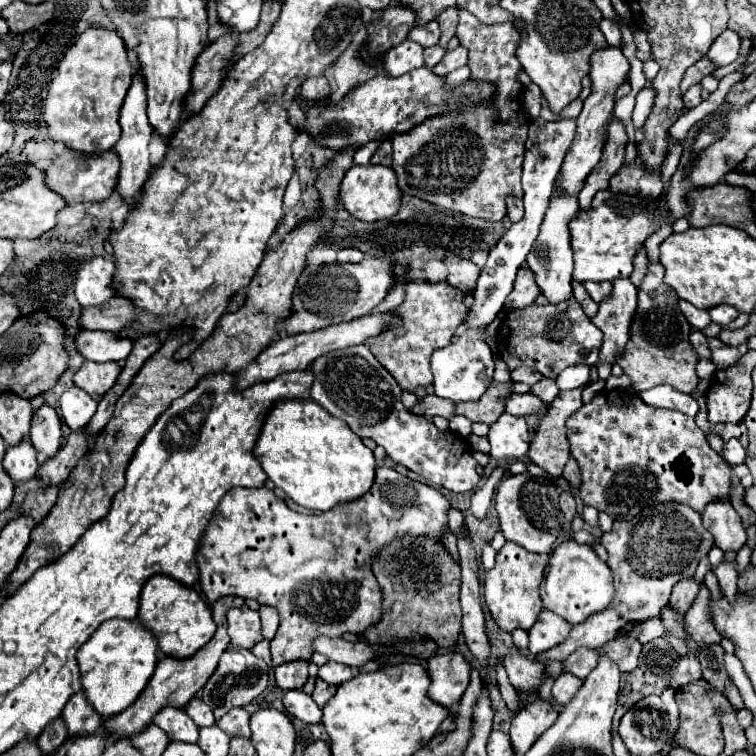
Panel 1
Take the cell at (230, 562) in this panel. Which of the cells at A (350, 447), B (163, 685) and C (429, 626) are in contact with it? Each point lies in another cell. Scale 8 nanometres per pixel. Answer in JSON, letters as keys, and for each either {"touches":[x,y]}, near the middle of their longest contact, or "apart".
{"A":{"touches":[355,499]},"B":{"touches":[230,595]},"C":{"touches":[376,576]}}

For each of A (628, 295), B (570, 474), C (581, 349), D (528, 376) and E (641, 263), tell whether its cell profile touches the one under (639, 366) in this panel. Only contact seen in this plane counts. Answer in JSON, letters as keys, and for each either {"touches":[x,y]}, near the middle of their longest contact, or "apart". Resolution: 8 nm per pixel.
{"A":{"touches":[629,325]},"B":"apart","C":"apart","D":"apart","E":{"touches":[645,274]}}

